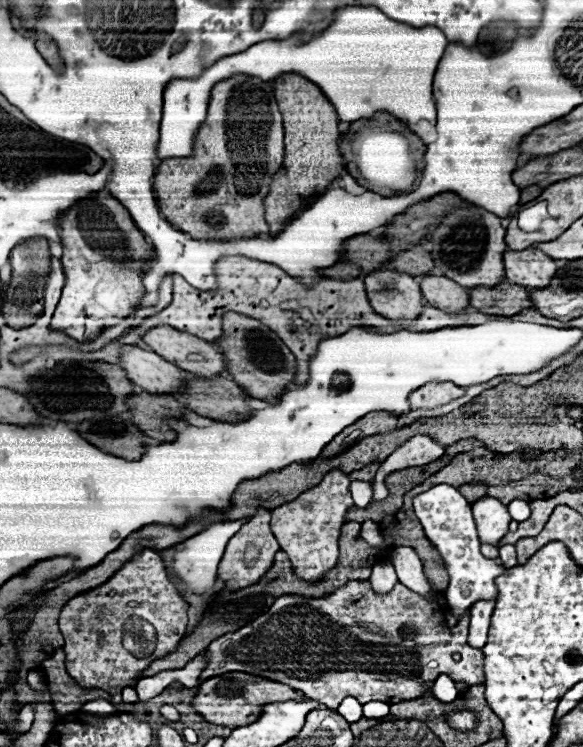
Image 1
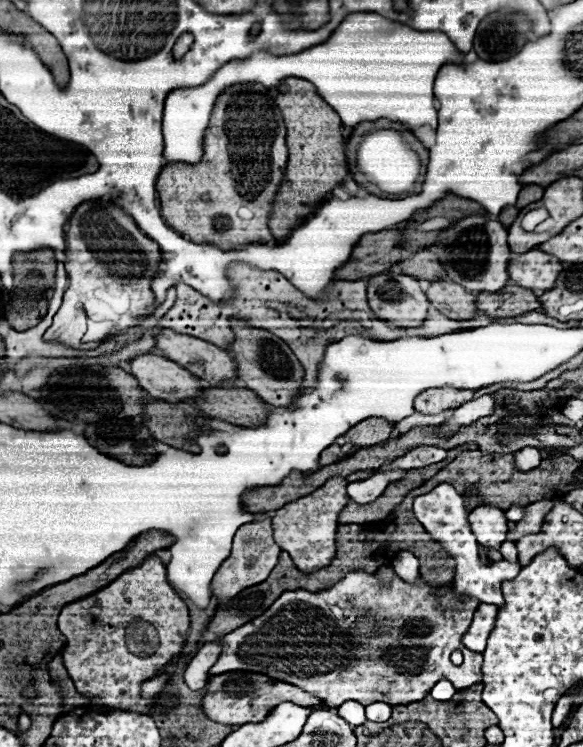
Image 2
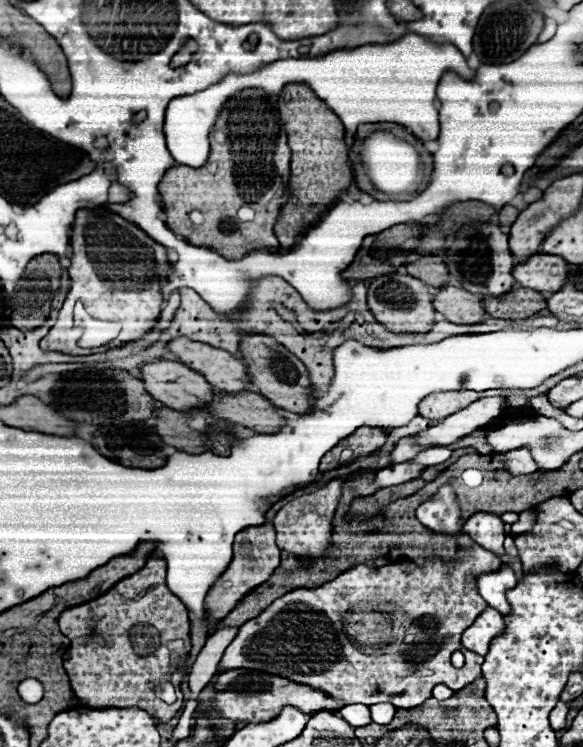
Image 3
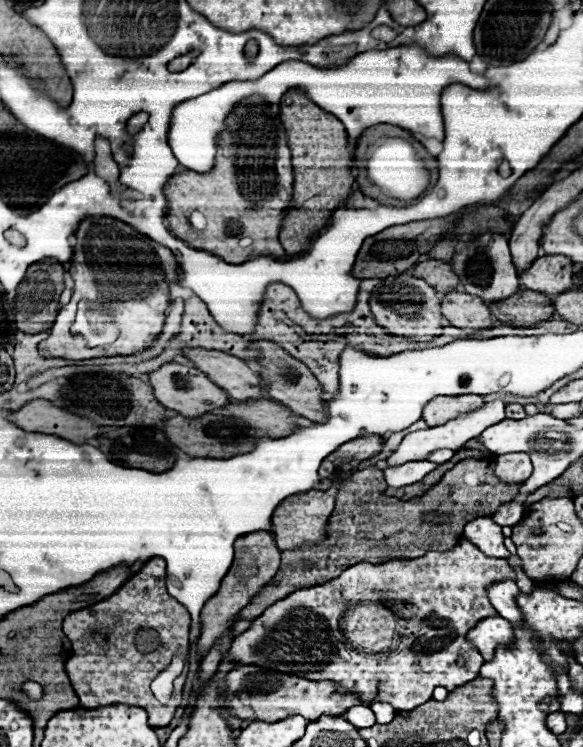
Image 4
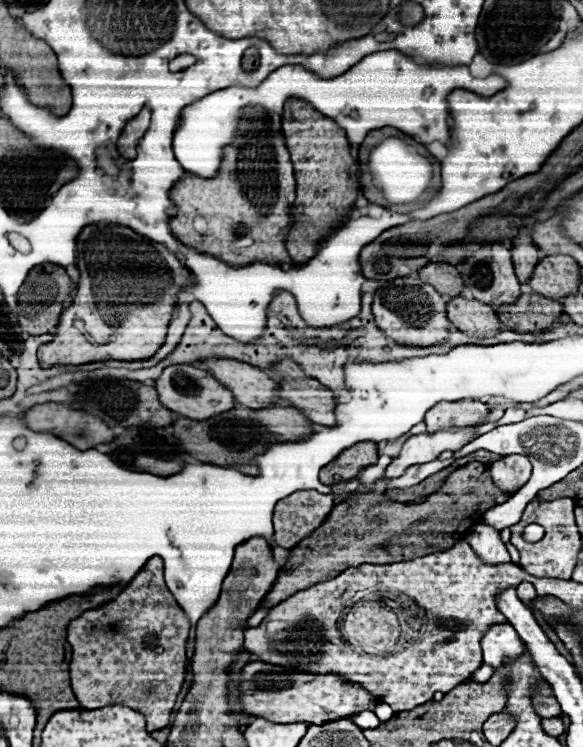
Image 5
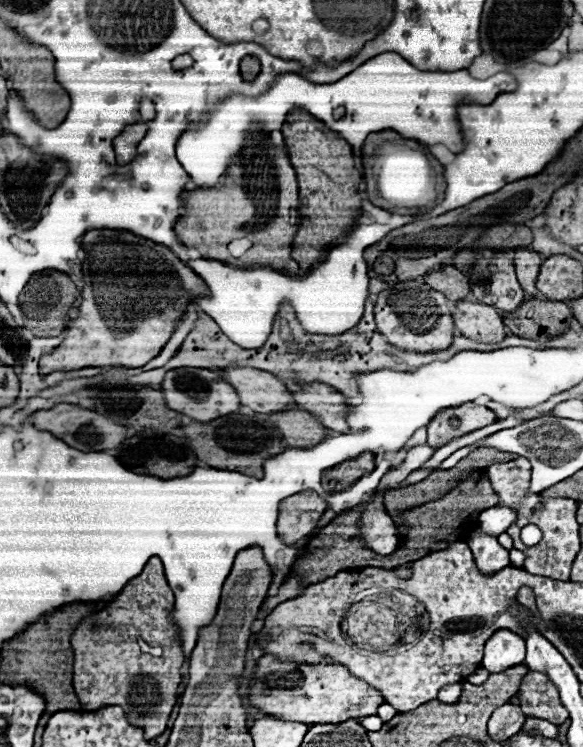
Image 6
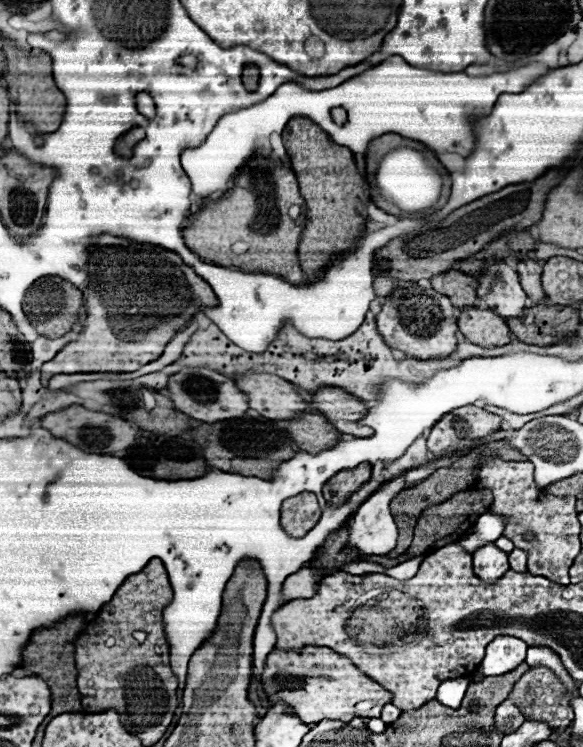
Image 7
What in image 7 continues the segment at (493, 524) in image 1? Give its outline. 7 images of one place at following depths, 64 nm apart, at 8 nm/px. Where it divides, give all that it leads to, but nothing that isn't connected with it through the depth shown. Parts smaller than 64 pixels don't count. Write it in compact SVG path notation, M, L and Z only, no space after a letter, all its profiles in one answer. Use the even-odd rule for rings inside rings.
M486 544L480 546L474 554L474 572L478 578L484 582L494 582L498 580L510 566L508 566L508 554L496 548L496 544Z

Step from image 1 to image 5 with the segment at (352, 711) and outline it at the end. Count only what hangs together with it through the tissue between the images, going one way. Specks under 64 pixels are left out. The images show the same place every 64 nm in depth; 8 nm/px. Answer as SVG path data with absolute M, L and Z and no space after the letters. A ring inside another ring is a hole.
M362 710L360 714L354 714L354 716L350 716L350 720L356 724L356 726L360 726L362 730L368 730L368 728L378 728L378 718L376 718L376 714L374 712L370 712L370 710Z

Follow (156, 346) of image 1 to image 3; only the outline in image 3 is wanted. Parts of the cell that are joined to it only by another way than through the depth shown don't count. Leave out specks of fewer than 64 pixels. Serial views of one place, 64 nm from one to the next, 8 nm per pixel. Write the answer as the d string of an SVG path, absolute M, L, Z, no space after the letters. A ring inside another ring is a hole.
M182 336L170 340L166 346L170 354L174 354L182 364L190 366L192 370L200 372L206 382L210 382L216 390L224 390L230 394L254 390L242 360L238 360L230 352Z

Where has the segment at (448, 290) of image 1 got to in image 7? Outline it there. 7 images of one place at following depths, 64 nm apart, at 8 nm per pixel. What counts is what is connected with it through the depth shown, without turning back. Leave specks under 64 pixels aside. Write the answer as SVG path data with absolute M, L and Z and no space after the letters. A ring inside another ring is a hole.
M462 308L458 314L458 330L466 340L486 348L504 346L512 340L512 332L508 330L504 318L490 308Z

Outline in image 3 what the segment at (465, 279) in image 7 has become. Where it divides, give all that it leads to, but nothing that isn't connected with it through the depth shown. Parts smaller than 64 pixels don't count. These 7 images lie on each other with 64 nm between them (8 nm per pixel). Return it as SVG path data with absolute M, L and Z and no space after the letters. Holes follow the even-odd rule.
M420 256L416 262L406 264L406 272L434 288L440 288L450 282L450 274L440 256Z

